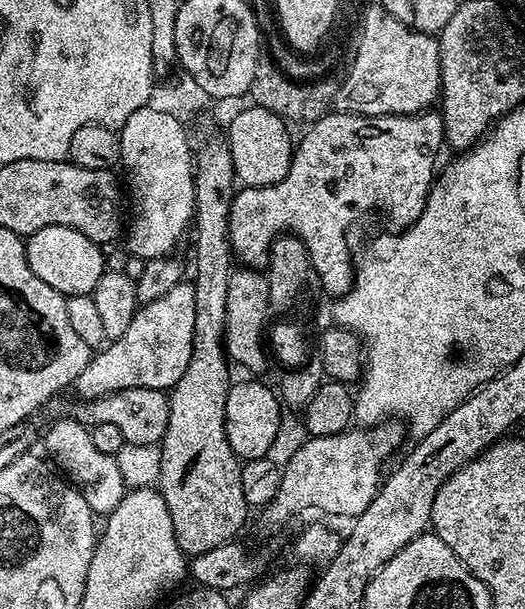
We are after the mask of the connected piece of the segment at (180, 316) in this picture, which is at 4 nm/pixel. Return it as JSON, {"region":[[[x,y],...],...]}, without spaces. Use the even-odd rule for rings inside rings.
{"region":[[[190,282],[173,285],[167,293],[142,304],[135,312],[129,329],[110,340],[91,356],[89,365],[75,378],[73,391],[83,397],[108,395],[121,389],[157,389],[166,392],[185,373],[193,353],[193,317],[195,289]]]}

